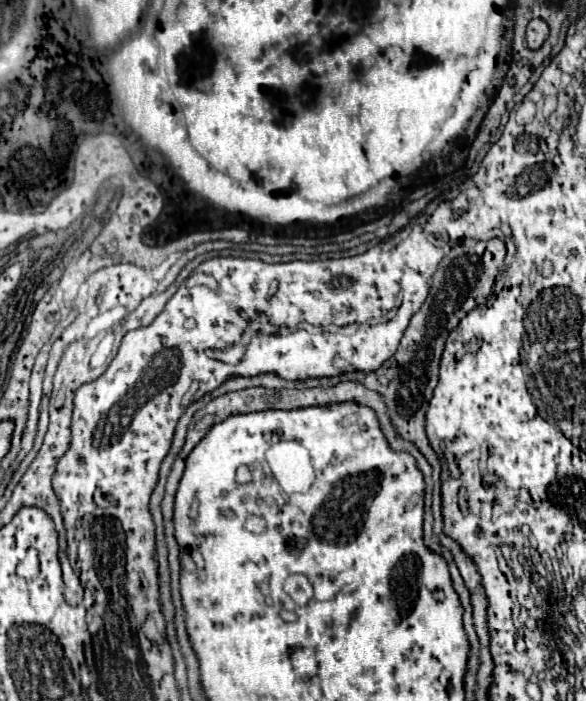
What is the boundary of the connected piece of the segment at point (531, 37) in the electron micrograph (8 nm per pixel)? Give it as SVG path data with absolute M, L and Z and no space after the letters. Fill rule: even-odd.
M541 18L529 22L529 26L527 26L527 44L529 44L531 50L539 50L541 44L547 40L547 36L549 36L547 22L543 22Z

